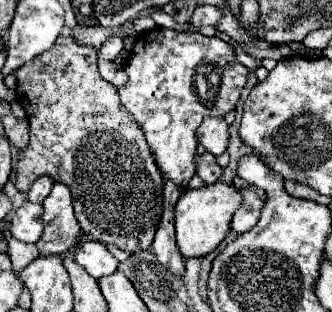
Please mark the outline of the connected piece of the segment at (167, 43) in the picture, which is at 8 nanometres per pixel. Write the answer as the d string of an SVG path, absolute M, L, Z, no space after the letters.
M169 28L139 34L123 70L129 82L119 92L121 104L145 132L163 176L177 186L187 186L195 174L199 124L205 116L225 116L235 108L249 70L237 62L235 46L219 36L207 38L197 30L177 32Z

